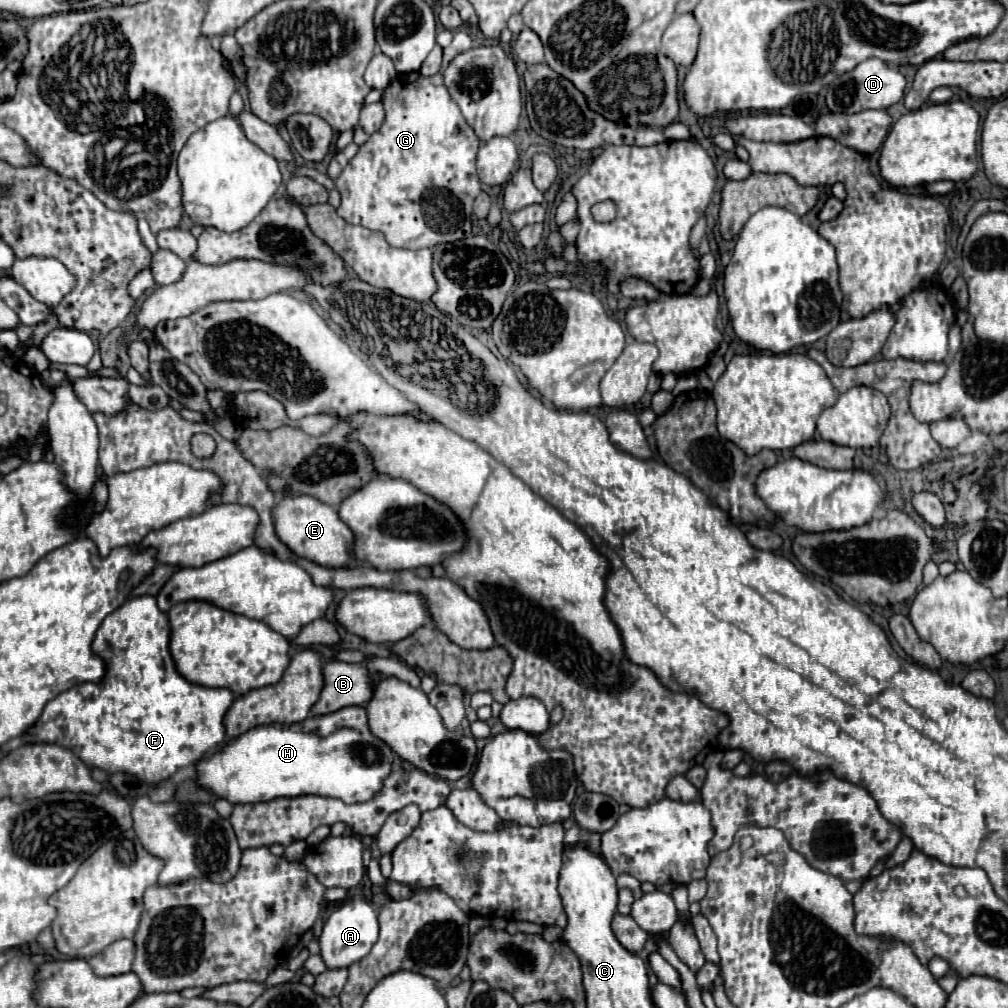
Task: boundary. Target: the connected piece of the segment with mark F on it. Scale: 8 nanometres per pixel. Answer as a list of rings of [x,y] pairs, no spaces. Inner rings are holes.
[[[137,596],[111,612],[95,632],[93,652],[105,660],[105,676],[101,682],[83,682],[49,700],[39,720],[21,736],[9,740],[3,750],[15,750],[29,742],[59,744],[75,752],[87,766],[101,768],[109,774],[123,772],[143,782],[161,782],[179,768],[191,766],[205,754],[213,752],[225,740],[223,716],[233,702],[227,688],[205,688],[187,682],[173,664],[169,654],[169,618],[157,606],[153,596]]]

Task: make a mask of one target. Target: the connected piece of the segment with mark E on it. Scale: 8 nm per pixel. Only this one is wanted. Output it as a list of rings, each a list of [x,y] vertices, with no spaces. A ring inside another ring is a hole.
[[[285,496],[279,500],[273,508],[273,520],[275,520],[275,532],[279,540],[297,556],[307,558],[311,562],[317,562],[321,566],[329,568],[341,568],[349,566],[353,560],[351,542],[355,542],[353,532],[341,522],[337,512],[313,496]]]

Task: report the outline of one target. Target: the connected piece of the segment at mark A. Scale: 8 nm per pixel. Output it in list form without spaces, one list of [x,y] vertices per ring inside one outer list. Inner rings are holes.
[[[361,894],[351,896],[345,900],[337,910],[331,912],[331,916],[325,920],[319,946],[321,946],[321,958],[327,968],[349,968],[351,964],[359,962],[363,956],[369,954],[373,944],[379,936],[379,924],[377,924],[377,910],[373,904],[369,904]]]

